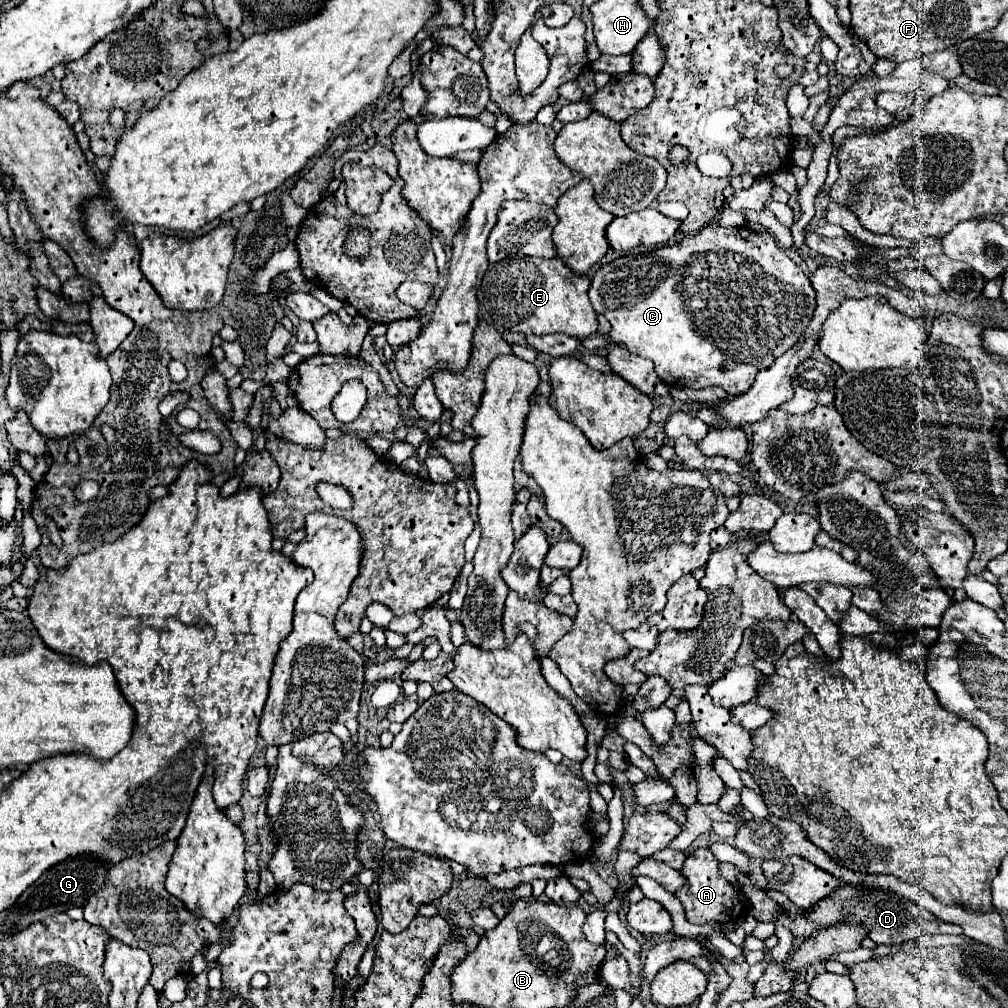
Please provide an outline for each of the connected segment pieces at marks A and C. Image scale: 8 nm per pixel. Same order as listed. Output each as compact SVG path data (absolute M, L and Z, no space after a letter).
M699 848L691 852L681 868L681 874L685 876L685 884L673 896L683 904L685 916L691 924L705 924L705 922L729 924L745 916L747 904L743 902L739 890L719 874L719 860L711 854L711 850Z
M715 222L707 224L697 234L685 236L683 240L675 242L673 246L655 248L651 252L645 252L645 254L627 254L627 256L621 256L617 260L605 264L603 268L599 268L593 274L591 288L589 288L589 298L591 298L591 304L593 304L595 312L601 312L611 322L611 332L609 332L611 340L621 344L631 354L653 360L655 372L659 374L659 378L663 382L667 382L669 386L687 386L687 388L693 388L693 390L707 388L707 386L719 386L731 396L745 394L751 388L757 370L771 366L771 362L775 358L779 358L783 352L787 352L791 346L795 346L801 340L805 328L809 326L809 322L813 318L813 310L815 310L815 290L813 290L809 278L777 246L777 242L773 240L773 236L769 232L761 234L761 232L753 232L749 228L721 228Z

